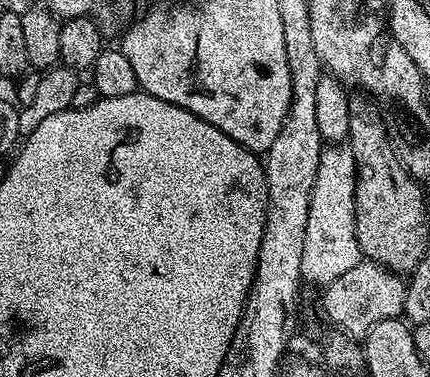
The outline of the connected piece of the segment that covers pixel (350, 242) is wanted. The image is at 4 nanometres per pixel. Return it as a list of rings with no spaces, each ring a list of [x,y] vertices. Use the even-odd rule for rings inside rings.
[[[340,144],[321,149],[318,174],[310,196],[310,216],[306,220],[306,244],[302,244],[300,276],[305,283],[326,287],[361,262],[354,220],[355,187],[356,165],[351,150]]]

